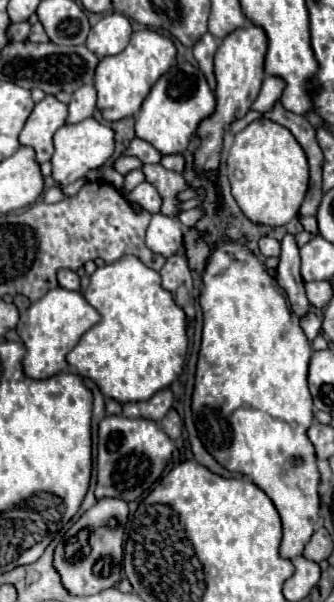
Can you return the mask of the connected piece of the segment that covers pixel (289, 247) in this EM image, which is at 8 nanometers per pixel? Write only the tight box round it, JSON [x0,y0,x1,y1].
[276,236,310,318]

